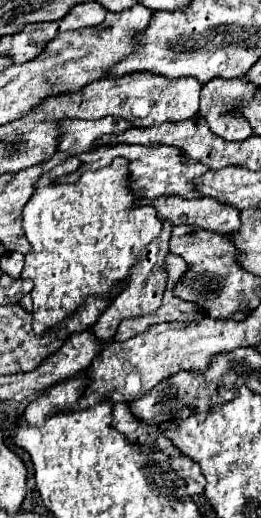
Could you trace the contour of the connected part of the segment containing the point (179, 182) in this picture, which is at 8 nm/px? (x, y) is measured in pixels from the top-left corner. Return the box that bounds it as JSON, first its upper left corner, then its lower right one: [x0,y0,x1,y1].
[74,146,206,198]

